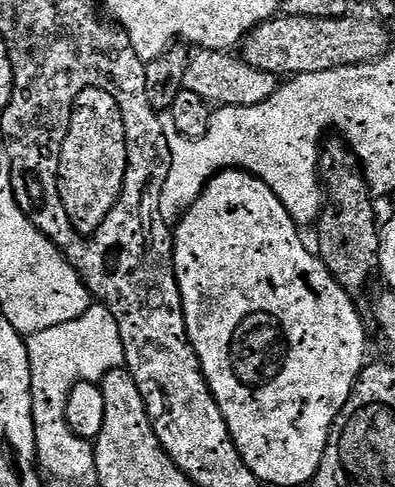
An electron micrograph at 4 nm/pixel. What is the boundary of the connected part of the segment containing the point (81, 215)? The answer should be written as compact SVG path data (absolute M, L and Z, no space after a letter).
M102 89L84 90L74 103L72 122L60 154L58 176L60 198L79 232L94 234L108 220L121 198L127 166L128 145L122 107Z

